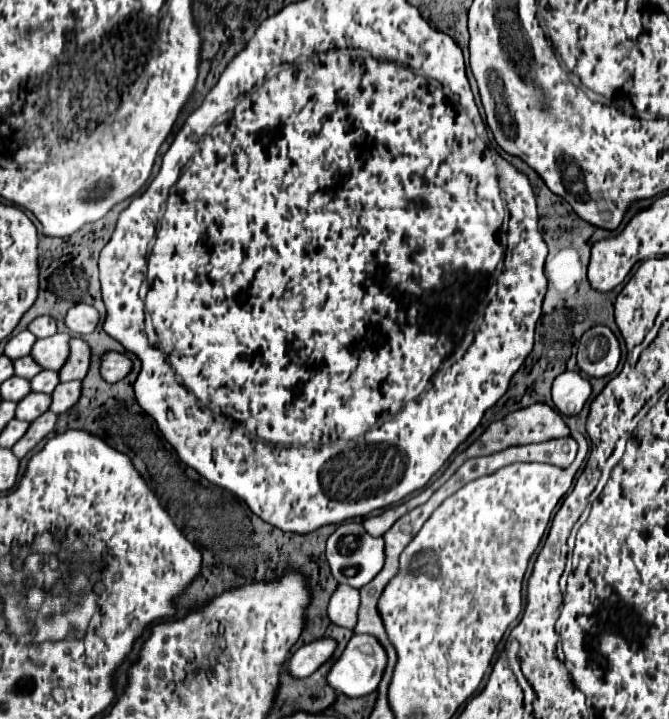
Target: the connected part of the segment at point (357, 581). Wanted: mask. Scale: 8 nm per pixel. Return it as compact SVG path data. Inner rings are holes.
M349 521L337 527L337 531L329 537L327 541L327 561L331 565L331 573L339 583L351 585L351 587L363 587L369 581L375 579L375 575L383 569L385 565L385 541L383 537L371 537L361 523ZM353 567L355 575L345 575L345 569Z

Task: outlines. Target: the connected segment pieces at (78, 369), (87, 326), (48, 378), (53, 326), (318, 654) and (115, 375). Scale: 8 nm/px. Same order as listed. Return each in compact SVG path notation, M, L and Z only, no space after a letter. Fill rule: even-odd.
M75 337L69 363L61 369L61 381L73 381L73 379L85 379L91 365L91 347L85 339Z
M79 303L77 307L69 309L67 317L65 317L65 323L67 327L73 331L73 335L89 335L97 329L101 321L101 315L95 307L91 305L85 305L85 303Z
M41 371L41 375L35 375L31 379L33 383L33 391L41 391L41 393L51 393L55 391L55 387L59 385L59 373L57 371Z
M49 315L37 317L37 319L29 325L29 331L31 331L33 335L37 335L39 339L41 339L41 337L51 337L51 335L57 333L57 321L55 321L53 317L49 317Z
M323 637L317 639L313 643L307 643L303 647L299 647L293 657L285 663L285 669L293 675L293 677L309 677L311 673L315 673L323 663L327 663L333 653L337 649L337 641Z
M105 353L103 363L101 363L101 375L105 377L107 383L117 383L121 379L125 379L133 369L133 363L129 357L121 355L121 353Z

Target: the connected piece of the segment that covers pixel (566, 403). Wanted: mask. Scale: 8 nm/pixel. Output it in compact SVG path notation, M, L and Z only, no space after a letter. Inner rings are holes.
M577 371L561 373L553 383L553 403L563 415L579 415L591 395L591 383Z

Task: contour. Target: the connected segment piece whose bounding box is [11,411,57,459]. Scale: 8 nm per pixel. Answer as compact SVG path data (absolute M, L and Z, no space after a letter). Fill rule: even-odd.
M47 411L45 415L41 415L41 419L35 419L29 427L29 431L23 435L23 439L11 449L19 459L23 459L33 447L37 447L53 429L57 423L57 415L53 411Z

